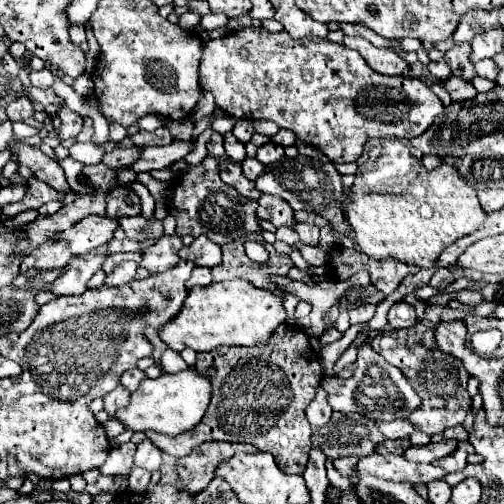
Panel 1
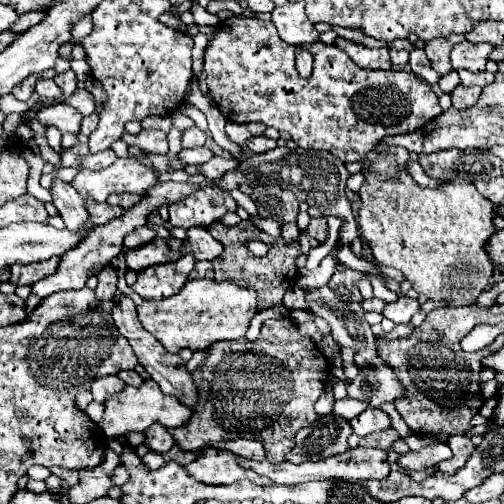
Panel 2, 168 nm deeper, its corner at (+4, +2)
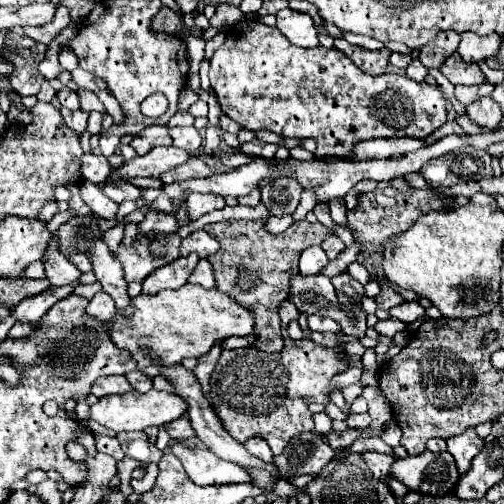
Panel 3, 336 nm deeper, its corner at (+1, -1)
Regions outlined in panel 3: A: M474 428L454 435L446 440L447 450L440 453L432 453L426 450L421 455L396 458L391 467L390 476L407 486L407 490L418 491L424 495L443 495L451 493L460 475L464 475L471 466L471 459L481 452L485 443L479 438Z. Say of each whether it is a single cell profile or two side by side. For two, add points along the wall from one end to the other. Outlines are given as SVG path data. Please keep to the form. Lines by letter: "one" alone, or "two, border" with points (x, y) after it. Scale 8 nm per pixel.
A: two, border (446, 451), (453, 457), (456, 470), (460, 474)

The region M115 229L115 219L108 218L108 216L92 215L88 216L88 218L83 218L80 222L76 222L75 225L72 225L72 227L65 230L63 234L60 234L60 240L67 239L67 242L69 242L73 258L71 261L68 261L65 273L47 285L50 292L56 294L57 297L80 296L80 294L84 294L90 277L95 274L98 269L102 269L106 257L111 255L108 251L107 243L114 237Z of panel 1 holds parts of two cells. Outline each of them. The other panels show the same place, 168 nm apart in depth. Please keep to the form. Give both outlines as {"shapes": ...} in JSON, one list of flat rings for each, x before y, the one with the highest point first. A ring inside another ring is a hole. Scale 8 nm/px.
{"shapes":[[[92,215,76,222,71,228,60,234,59,239,67,239,72,255,84,255,102,245,107,245,114,237,115,229,115,219]],[[107,245,91,250,88,254,73,255,71,261,68,261,64,274,56,278,47,287,50,292,56,296,80,296,87,289,87,282,90,277,102,269,106,257,111,255]]]}

